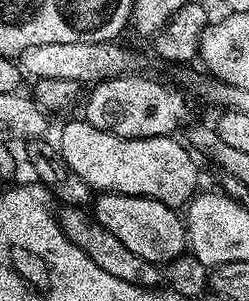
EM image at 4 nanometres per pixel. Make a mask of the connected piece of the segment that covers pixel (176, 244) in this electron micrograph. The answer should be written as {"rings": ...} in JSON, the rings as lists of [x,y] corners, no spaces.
{"rings":[[[116,192],[98,193],[93,200],[94,206],[95,223],[105,226],[105,230],[114,234],[128,250],[133,250],[133,254],[138,254],[149,262],[166,266],[188,251],[187,225],[184,217],[176,209],[165,206],[153,198]]]}

